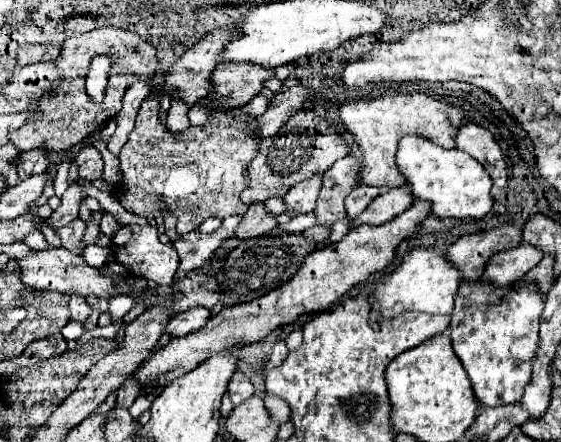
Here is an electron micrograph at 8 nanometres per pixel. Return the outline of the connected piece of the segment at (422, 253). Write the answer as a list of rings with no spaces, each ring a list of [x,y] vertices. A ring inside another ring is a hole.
[[[431,246],[415,248],[411,254],[403,258],[403,264],[389,278],[385,278],[385,282],[379,284],[379,288],[371,294],[371,302],[375,304],[375,312],[371,316],[373,328],[377,328],[377,322],[375,322],[377,314],[393,318],[405,310],[417,310],[417,312],[451,316],[461,278],[463,278],[461,268],[449,262],[441,250]]]

